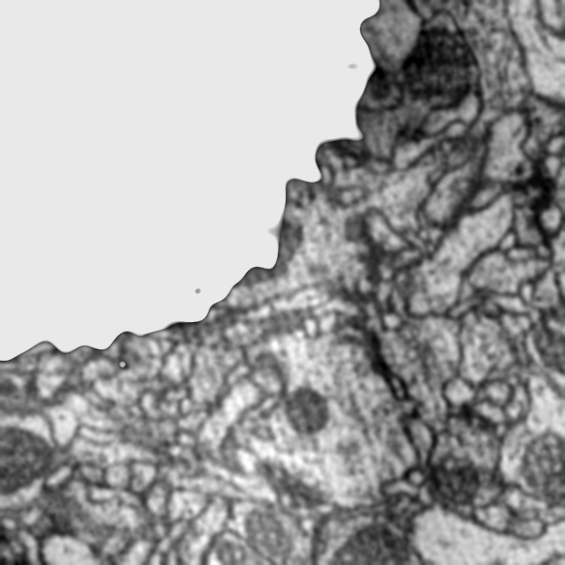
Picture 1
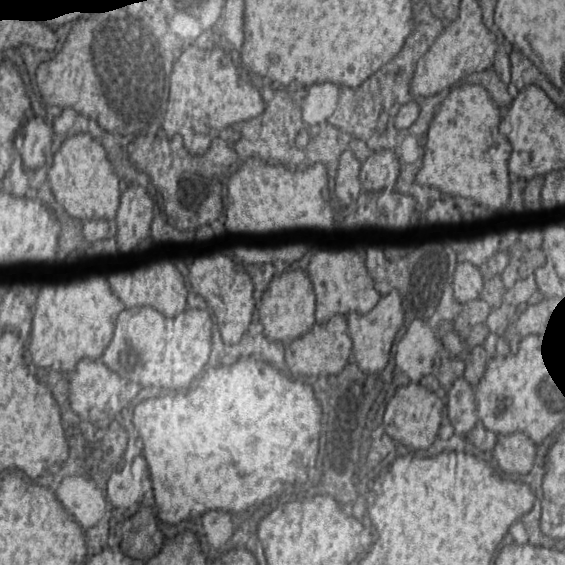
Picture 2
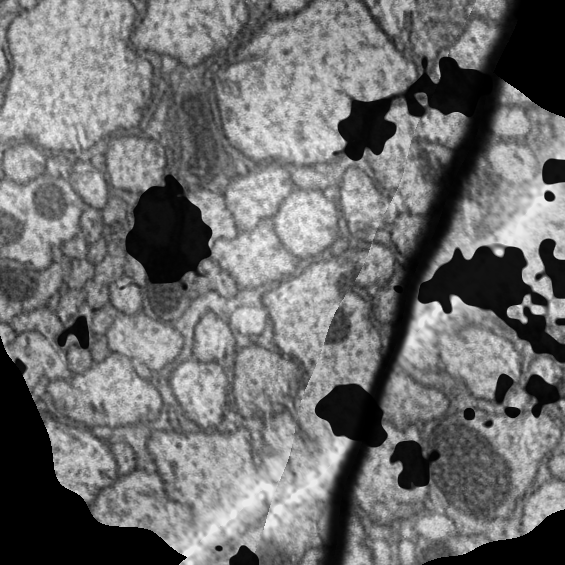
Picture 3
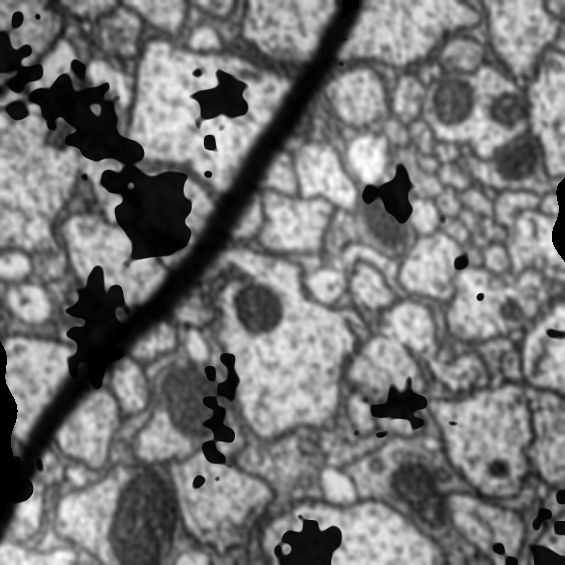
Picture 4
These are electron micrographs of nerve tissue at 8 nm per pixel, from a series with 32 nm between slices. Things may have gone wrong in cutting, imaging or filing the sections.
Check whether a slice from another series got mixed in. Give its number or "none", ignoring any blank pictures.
1

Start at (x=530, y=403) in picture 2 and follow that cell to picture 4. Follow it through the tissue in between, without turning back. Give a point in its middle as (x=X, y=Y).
(x=483, y=108)

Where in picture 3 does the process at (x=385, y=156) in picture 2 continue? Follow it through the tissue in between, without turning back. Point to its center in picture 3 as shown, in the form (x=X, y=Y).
(x=282, y=435)

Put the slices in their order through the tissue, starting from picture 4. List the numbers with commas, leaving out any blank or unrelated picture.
4, 3, 2

